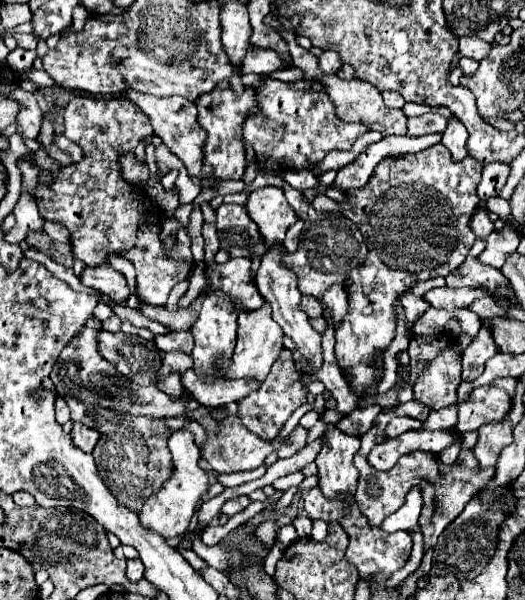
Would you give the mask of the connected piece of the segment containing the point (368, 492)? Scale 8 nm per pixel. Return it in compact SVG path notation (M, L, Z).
M371 428L367 434L361 436L361 448L355 456L355 466L359 470L355 502L359 504L361 514L367 518L367 522L371 526L381 526L381 522L389 514L393 514L401 508L407 492L411 488L419 488L421 498L423 498L423 508L421 508L421 516L419 516L419 530L423 534L423 552L437 546L439 534L463 512L465 504L479 492L479 486L489 482L493 476L493 468L485 468L485 470L479 468L479 462L475 460L473 450L461 450L459 458L451 466L445 466L437 454L411 452L407 456L401 456L399 464L395 464L395 468L391 468L389 472L379 472L379 470L371 468L371 464L367 464L367 458L365 458L367 450L371 450L375 446L373 440L375 438L373 438L373 428Z

